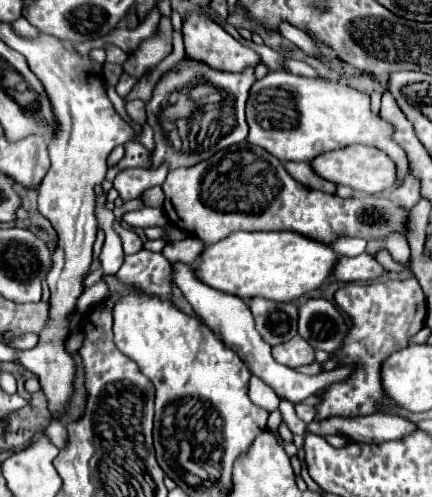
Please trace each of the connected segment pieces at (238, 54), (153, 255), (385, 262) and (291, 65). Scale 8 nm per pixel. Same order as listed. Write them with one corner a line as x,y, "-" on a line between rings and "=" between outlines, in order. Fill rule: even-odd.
189,14
182,26
183,40
185,40
185,60
205,62
209,68
227,70
227,72
241,72
248,67
256,67
260,62
259,55
251,48
237,42
231,34
227,34
221,26
205,18
203,14
=
140,250
137,254
125,256
117,272
121,282
133,284
149,296
172,300
171,266
161,252
=
385,248
377,253
376,259
387,271
394,272
408,271
407,266
403,266
403,264
397,264
397,262
393,260
391,255
=
293,58
283,60
283,68
285,68
285,70
289,70
289,72
293,72
293,74
299,74
299,76
309,76
309,78
317,76
317,72
315,72
307,62
293,60

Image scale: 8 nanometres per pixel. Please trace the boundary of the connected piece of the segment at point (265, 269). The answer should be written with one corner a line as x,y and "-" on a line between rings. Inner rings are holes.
237,232
213,246
207,246
199,262
195,264
195,270
197,270
197,276
211,288
227,294
235,294
243,300
261,296
275,302
291,302
305,296
307,292
319,290
321,284
333,276
333,268
337,260
339,258
329,244
309,240
297,232

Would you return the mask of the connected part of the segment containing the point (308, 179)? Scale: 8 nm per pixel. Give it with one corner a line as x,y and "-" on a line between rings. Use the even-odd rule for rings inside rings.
283,162
283,166
285,166
285,170
289,170
289,174
291,174
297,182
301,182
301,184
305,184
305,186
311,186
311,188
315,188
315,190
323,190
323,192
331,192
331,194
335,192
335,184
329,182
329,180
319,178
319,176
313,172
313,168
311,168
309,162

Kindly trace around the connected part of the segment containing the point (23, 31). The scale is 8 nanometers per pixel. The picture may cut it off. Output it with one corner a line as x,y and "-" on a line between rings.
19,18
17,22
13,22
13,28
15,28
21,36
29,36
29,38
31,38
31,36
33,36
33,38
39,36
39,30
37,30
35,26
31,26
25,18

